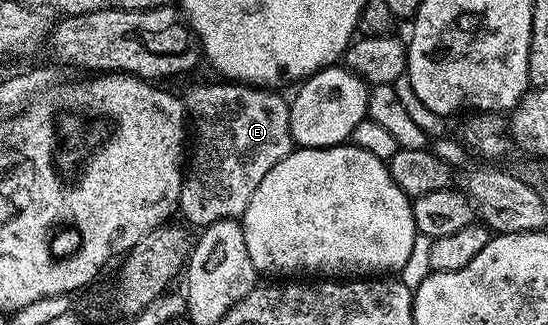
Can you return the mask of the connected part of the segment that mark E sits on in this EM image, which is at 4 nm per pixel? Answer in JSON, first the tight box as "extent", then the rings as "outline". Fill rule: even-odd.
{"extent":[178,80,295,228],"outline":[[[229,80],[214,81],[218,82],[198,82],[181,95],[192,141],[178,210],[191,227],[197,228],[225,218],[241,219],[248,200],[252,200],[252,192],[260,188],[260,180],[295,149],[290,131],[290,103],[278,95],[281,93]]]}

